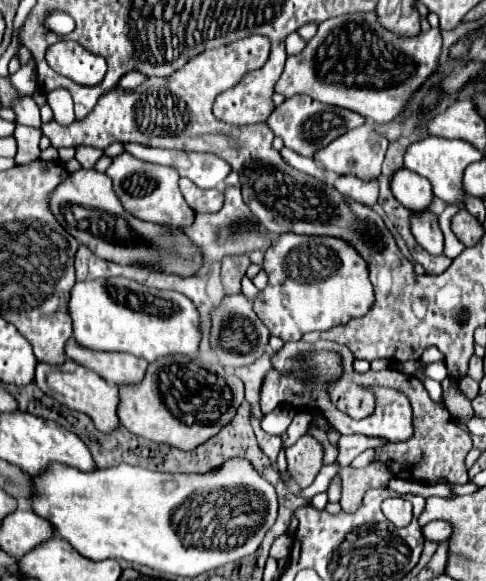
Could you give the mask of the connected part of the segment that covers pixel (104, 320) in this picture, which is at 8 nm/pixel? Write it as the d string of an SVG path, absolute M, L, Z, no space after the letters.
M125 277L75 283L69 313L73 317L73 337L81 347L123 351L149 363L169 355L193 355L199 351L203 337L201 315L189 297L169 289L145 287Z

